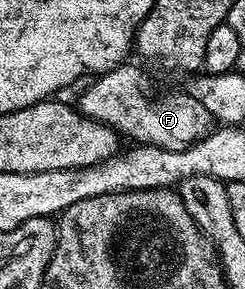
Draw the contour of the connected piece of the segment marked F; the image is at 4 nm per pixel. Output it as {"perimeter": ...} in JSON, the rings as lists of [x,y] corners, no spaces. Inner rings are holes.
{"perimeter":[[[121,65],[104,72],[83,91],[78,102],[80,114],[87,119],[107,123],[113,131],[121,136],[129,135],[132,141],[140,145],[171,151],[185,151],[190,145],[194,145],[197,138],[206,131],[206,127],[200,124],[200,119],[209,118],[209,113],[201,102],[194,101],[193,97],[180,89],[168,91],[165,95],[156,95],[156,87],[144,76],[143,69],[128,66]]]}

